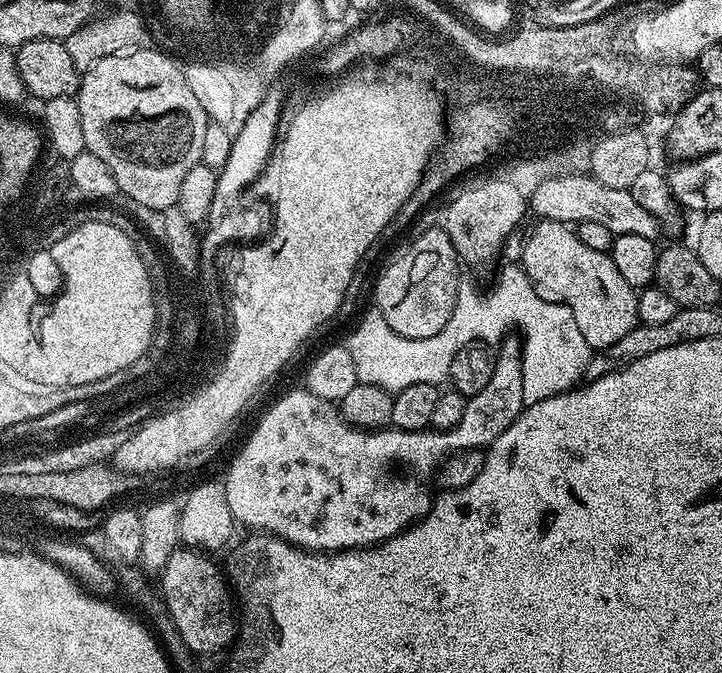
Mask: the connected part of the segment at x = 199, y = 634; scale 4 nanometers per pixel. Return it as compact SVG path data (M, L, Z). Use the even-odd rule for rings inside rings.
M181 546L170 554L166 566L158 573L158 592L181 634L181 640L193 654L227 649L238 636L238 616L234 611L229 581L221 565L219 568L204 556L207 555L203 551Z

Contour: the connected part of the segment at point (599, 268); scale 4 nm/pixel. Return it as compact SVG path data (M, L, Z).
M537 219L535 223L532 233L529 231L525 235L524 252L519 259L525 274L531 278L532 283L541 293L565 304L572 311L574 322L578 322L578 330L582 330L582 338L586 338L586 342L592 349L599 350L606 346L614 346L618 338L630 334L630 330L638 323L636 318L637 289L632 288L630 282L622 278L622 274L618 274L618 269L615 268L609 253L599 252L591 246L585 246L569 225L542 219Z

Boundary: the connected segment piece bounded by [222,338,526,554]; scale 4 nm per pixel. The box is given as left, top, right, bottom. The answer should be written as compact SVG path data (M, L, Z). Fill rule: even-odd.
M508 338L495 349L494 370L490 374L490 382L486 382L483 390L478 390L478 394L467 397L468 405L466 414L462 414L462 422L454 426L448 432L438 432L435 430L425 430L422 432L411 432L410 430L398 430L394 427L377 428L375 430L365 430L355 427L345 422L335 403L323 400L309 392L307 387L300 386L293 392L285 394L281 400L276 400L268 408L268 413L256 424L256 429L248 436L248 441L240 448L240 453L232 460L232 465L228 468L228 473L222 477L222 483L226 490L226 502L230 502L230 514L237 525L245 524L248 530L255 530L260 534L277 536L279 540L285 540L287 544L295 544L297 548L302 548L310 552L346 552L350 548L371 548L373 544L381 544L383 540L389 540L392 536L397 536L400 532L405 532L407 528L420 523L430 509L434 492L424 488L424 483L428 479L437 475L438 469L445 459L453 454L459 454L469 450L487 449L506 429L511 426L520 413L524 411L526 405L522 398L522 344L519 339Z

